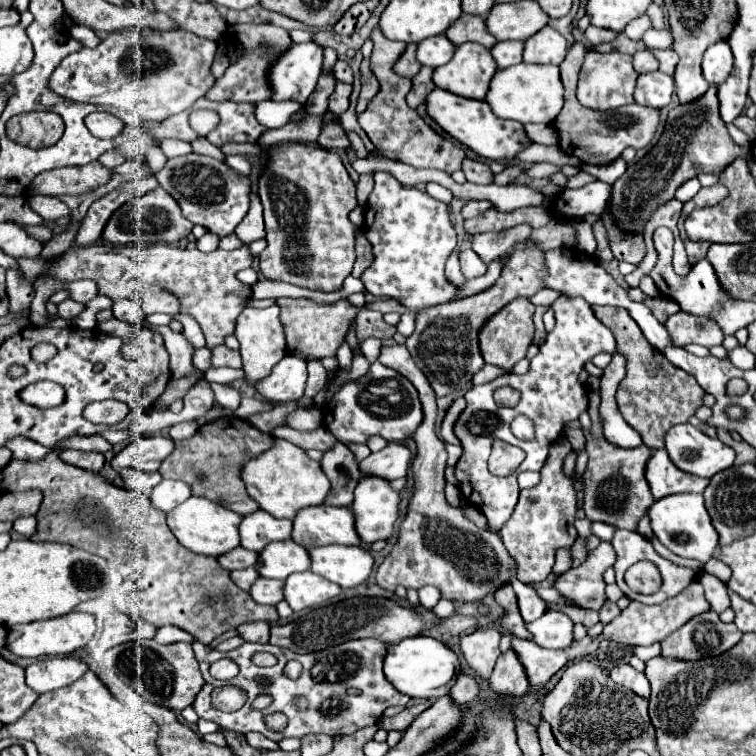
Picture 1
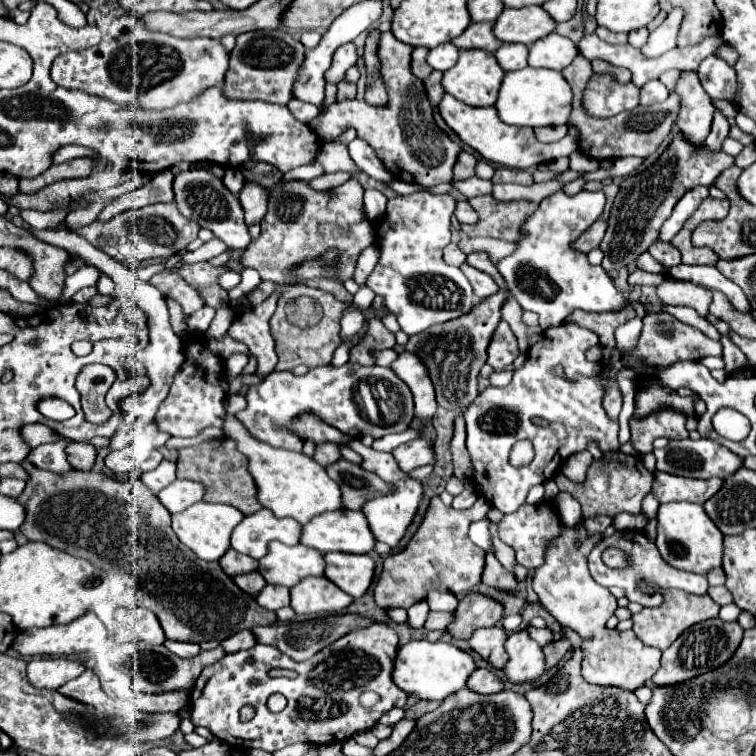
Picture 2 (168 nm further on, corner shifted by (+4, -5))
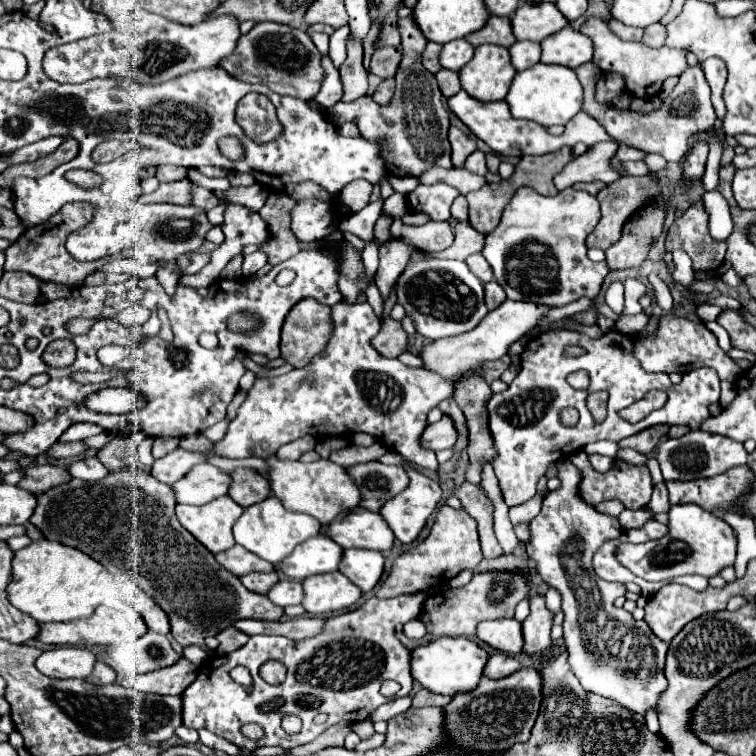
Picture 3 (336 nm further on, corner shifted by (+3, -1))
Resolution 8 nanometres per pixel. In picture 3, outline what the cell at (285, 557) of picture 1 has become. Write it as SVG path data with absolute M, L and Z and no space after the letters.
M318 534L306 542L298 544L298 548L294 548L294 552L288 556L288 560L282 562L278 568L292 580L304 580L314 574L338 570L342 552L344 552L342 546L338 546L334 540Z

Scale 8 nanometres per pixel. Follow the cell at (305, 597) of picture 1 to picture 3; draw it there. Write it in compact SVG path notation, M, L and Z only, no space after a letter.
M342 572L308 576L302 584L306 592L302 606L312 616L352 608L362 598L362 590L352 584Z

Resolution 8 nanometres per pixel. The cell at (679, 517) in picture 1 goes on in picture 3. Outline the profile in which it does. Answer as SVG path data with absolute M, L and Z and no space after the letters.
M684 504L684 506L672 506L670 508L670 522L668 522L668 536L650 542L650 552L632 552L630 558L630 546L620 546L616 552L618 560L630 568L636 576L658 582L658 580L672 580L682 574L700 574L700 576L716 576L722 568L728 568L734 564L736 558L736 534L734 530L716 514L710 514L696 504Z

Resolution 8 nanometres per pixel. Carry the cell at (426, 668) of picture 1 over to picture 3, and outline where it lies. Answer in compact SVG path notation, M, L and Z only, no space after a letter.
M436 638L412 652L412 676L430 692L454 696L478 686L486 662L488 652L468 638Z

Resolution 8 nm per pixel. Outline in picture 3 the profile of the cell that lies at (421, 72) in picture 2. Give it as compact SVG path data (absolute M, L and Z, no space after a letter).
M428 42L426 48L424 48L422 64L424 64L424 68L426 68L428 72L432 72L432 74L436 74L436 72L442 68L442 66L440 66L440 60L438 60L440 50L442 50L442 44L436 44L436 42Z

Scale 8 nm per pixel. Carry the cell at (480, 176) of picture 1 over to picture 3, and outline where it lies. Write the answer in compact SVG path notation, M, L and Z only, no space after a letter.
M450 126L448 130L448 140L452 144L452 164L456 168L462 168L464 166L464 160L476 150L476 140L466 136L460 128L456 126Z

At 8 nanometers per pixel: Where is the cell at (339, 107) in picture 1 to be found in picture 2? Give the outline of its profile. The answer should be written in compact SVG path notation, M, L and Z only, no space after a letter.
M339 82L337 84L337 100L351 100L355 98L355 84L347 84L347 82Z

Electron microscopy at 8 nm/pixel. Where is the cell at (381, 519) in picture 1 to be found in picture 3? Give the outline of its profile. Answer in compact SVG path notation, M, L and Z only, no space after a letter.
M406 468L406 472L410 476L410 486L394 500L388 500L380 514L390 524L394 536L400 542L410 544L418 538L430 514L442 500L442 488L412 468Z

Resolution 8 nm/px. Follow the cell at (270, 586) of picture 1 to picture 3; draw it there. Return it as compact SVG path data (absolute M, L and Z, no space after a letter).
M282 580L282 582L274 584L274 588L268 592L268 598L276 606L282 606L282 608L292 606L292 604L300 604L304 600L304 588L296 580Z

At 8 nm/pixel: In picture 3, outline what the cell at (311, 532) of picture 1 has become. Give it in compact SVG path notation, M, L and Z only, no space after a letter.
M354 508L332 520L328 526L328 536L342 548L368 548L386 552L394 546L394 532L388 522L366 508Z

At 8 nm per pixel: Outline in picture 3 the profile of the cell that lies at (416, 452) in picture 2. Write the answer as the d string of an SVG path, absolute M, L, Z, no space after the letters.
M444 414L438 422L430 424L424 430L422 444L426 444L426 448L438 452L444 448L452 448L456 444L456 438L458 438L458 432L454 428L454 420L448 414Z

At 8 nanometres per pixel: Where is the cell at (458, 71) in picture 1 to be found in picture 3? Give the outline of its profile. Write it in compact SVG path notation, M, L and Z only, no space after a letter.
M484 44L476 48L474 60L466 64L460 72L462 90L482 102L504 100L516 68L510 62L510 52L504 46Z

